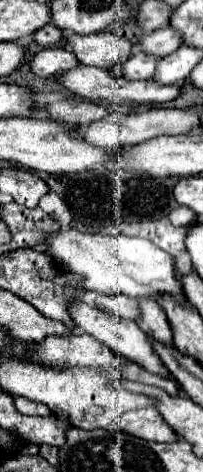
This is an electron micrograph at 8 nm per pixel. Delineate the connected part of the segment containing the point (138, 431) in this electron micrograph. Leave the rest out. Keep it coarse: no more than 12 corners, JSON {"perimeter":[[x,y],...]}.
{"perimeter":[[154,407],[126,411],[118,425],[128,435],[166,443],[178,439]]}

